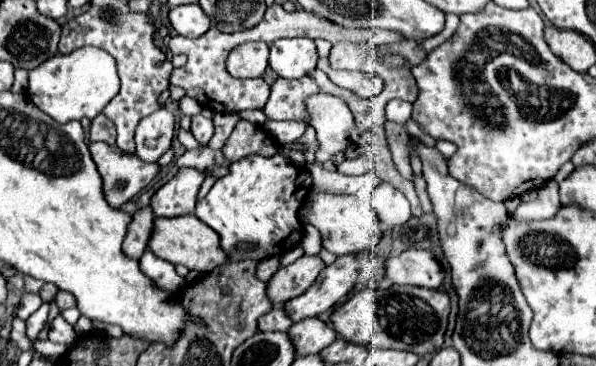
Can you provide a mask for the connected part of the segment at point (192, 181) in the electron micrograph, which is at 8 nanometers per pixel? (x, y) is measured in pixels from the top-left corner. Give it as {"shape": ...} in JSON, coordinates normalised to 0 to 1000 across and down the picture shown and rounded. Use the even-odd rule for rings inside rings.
{"shape":[[[304,459],[294,486],[260,525],[253,546],[260,590],[307,590],[327,579],[331,530],[344,486],[347,475],[337,464]]]}

